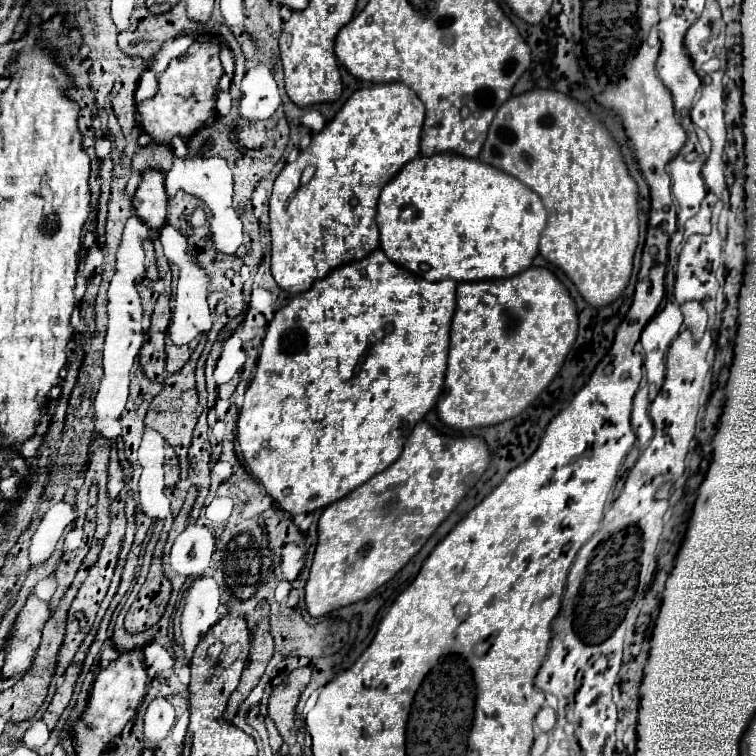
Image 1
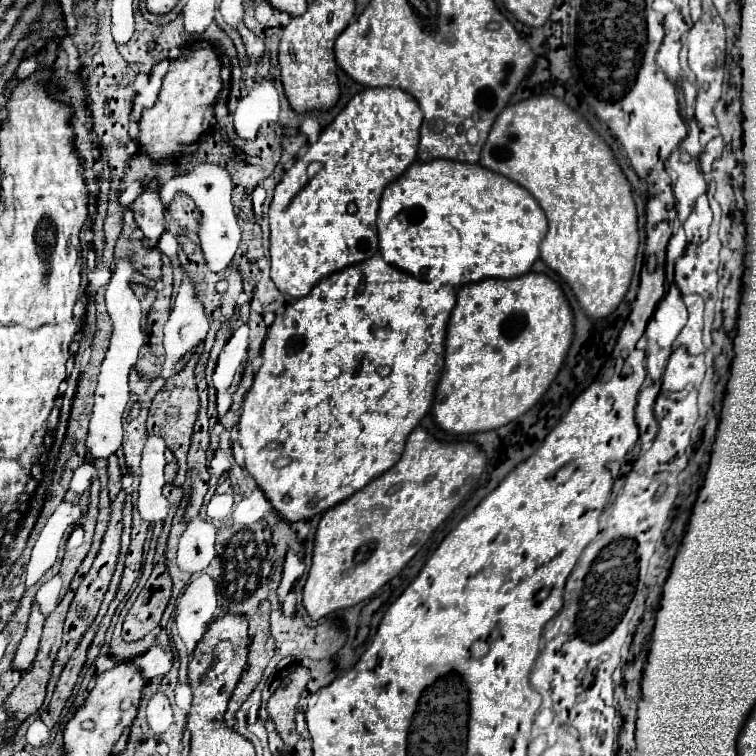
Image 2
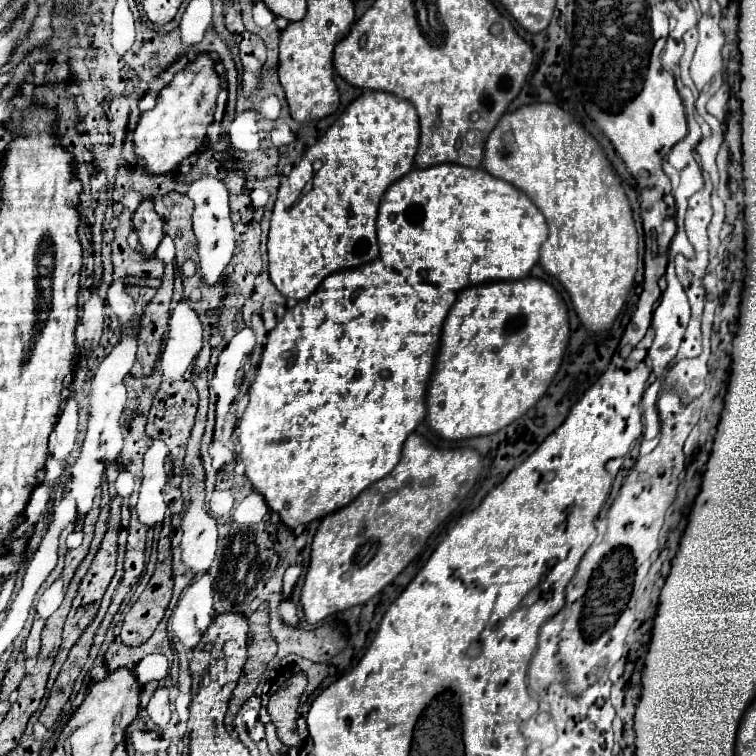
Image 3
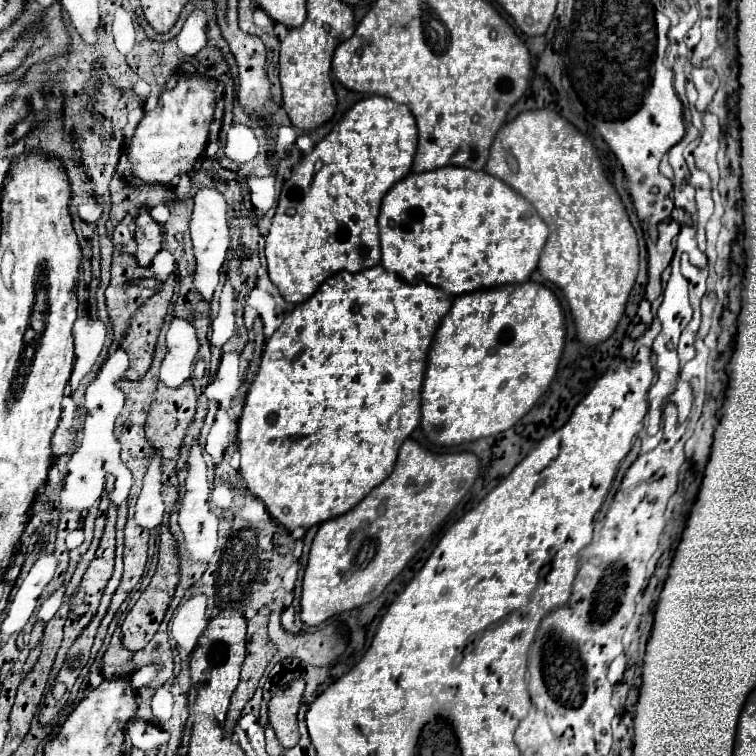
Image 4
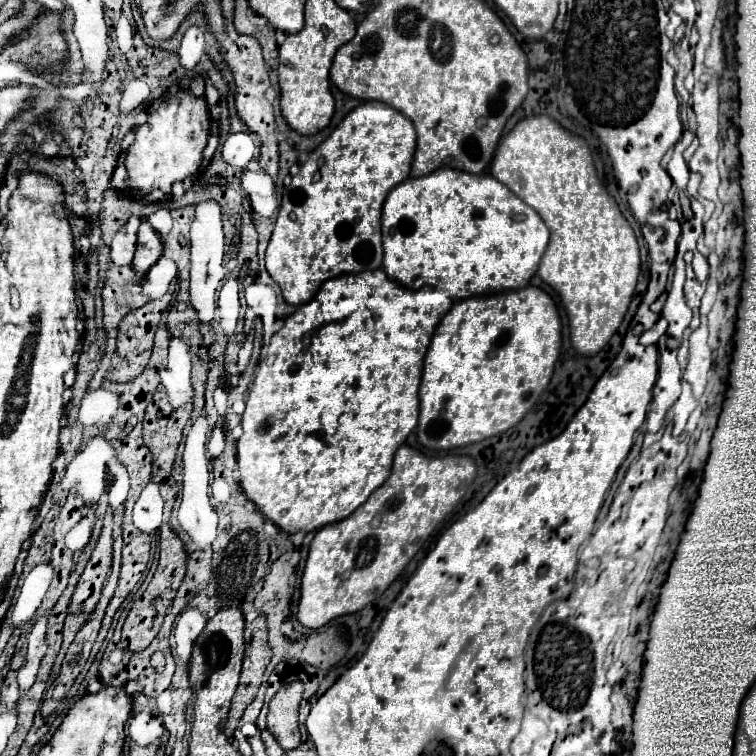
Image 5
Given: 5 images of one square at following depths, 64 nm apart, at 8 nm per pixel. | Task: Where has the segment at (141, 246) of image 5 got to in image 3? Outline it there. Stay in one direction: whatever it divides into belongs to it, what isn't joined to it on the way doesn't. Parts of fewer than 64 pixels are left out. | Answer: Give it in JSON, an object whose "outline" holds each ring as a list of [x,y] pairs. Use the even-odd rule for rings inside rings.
{"outline":[[[144,198],[132,216],[134,230],[140,236],[144,256],[152,256],[164,236],[164,220],[158,216],[152,198]]]}

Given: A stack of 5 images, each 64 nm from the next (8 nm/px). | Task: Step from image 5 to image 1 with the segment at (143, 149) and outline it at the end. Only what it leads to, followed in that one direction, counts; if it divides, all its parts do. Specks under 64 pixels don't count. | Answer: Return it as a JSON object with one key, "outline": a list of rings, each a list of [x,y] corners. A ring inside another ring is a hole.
{"outline":[[[196,40],[188,52],[168,64],[168,68],[158,76],[158,96],[140,102],[138,112],[142,114],[142,128],[152,136],[154,142],[170,144],[172,136],[192,136],[200,126],[204,126],[216,108],[218,80],[224,74],[220,62],[220,44]]]}

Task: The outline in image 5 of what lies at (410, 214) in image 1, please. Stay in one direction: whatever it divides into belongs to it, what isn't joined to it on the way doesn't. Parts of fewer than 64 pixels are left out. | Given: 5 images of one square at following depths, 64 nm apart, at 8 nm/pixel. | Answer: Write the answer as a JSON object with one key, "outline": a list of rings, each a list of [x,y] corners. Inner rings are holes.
{"outline":[[[440,168],[420,178],[408,178],[388,194],[382,208],[384,272],[404,286],[430,286],[448,292],[452,300],[516,290],[528,286],[548,246],[550,230],[532,206],[524,204],[512,190],[490,174],[470,174]]]}

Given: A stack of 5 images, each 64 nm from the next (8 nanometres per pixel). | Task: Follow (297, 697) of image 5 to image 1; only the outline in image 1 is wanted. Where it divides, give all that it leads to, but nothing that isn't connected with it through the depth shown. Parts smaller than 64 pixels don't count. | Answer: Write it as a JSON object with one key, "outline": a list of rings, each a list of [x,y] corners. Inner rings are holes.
{"outline":[[[298,668],[284,682],[280,682],[270,694],[268,716],[276,724],[286,744],[296,744],[298,728],[294,724],[294,708],[308,682],[310,682],[310,668]]]}

